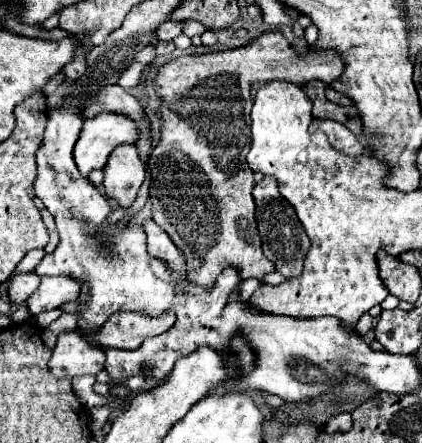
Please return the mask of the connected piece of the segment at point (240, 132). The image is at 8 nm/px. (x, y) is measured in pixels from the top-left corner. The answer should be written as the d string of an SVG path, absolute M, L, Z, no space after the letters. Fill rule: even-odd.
M263 33L259 35L257 39L253 39L251 43L243 45L243 47L237 47L237 49L227 49L227 51L217 51L217 53L203 53L203 55L187 55L187 57L179 57L167 65L163 65L157 73L157 79L155 79L155 91L161 95L161 107L159 107L159 117L161 117L161 123L163 123L163 131L161 131L161 143L153 149L155 155L149 155L149 161L147 161L147 167L151 171L151 203L153 203L153 221L165 229L165 233L171 237L171 241L177 245L177 249L183 253L185 261L187 261L187 277L193 279L193 283L201 285L201 287L213 287L217 275L227 269L227 267L235 267L239 269L239 277L241 279L249 279L249 277L255 277L259 281L263 281L263 277L267 273L271 273L275 267L269 259L265 259L263 251L261 251L261 239L259 239L259 233L257 233L257 223L255 223L255 201L253 201L253 187L255 187L255 181L253 181L253 171L247 167L247 153L251 149L251 97L249 97L249 87L251 83L255 81L273 81L273 79L279 79L279 81L287 81L287 83L307 83L311 79L319 79L323 83L331 83L335 81L343 71L343 61L339 55L335 55L333 51L323 51L319 55L315 55L313 51L305 53L305 55L297 55L291 45L287 43L287 39L281 35L281 33Z

